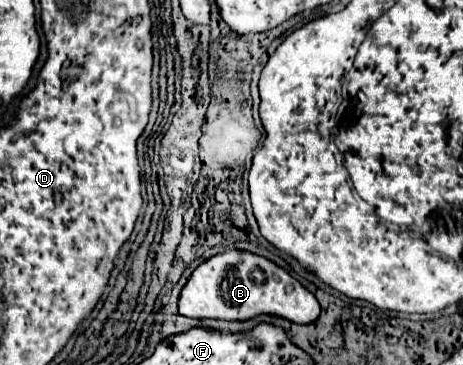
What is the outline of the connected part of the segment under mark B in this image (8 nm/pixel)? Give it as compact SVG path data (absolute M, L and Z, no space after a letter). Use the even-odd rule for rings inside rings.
M225 252L203 262L179 298L179 314L199 320L251 320L261 314L279 316L295 324L311 324L317 320L321 308L311 292L307 292L295 278L275 266L263 256L251 252Z

